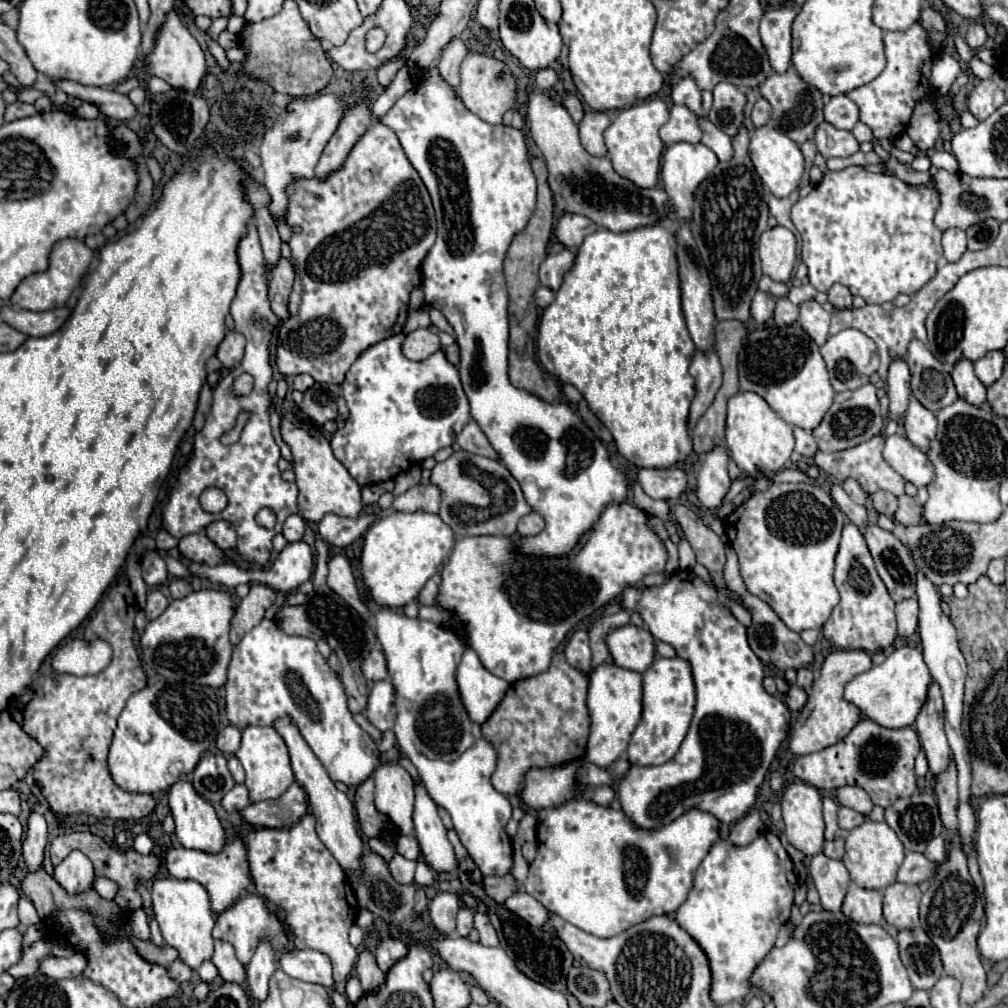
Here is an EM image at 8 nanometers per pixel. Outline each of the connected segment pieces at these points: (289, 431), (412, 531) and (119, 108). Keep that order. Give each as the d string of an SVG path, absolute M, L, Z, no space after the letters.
M290 414L282 418L280 432L282 432L282 440L290 446L292 456L294 456L296 486L300 490L298 508L300 508L302 518L310 522L320 522L320 518L328 512L346 516L346 518L360 516L360 512L364 510L362 496L360 496L362 488L356 480L352 480L348 470L336 460L336 456L332 454L330 442L322 436L322 432L312 430L310 426L302 422L294 422Z
M392 512L378 518L364 534L362 576L380 606L402 608L416 600L422 586L436 574L454 546L452 528L432 512Z
M54 80L54 84L64 90L68 96L80 98L84 102L96 104L100 112L106 118L116 118L116 120L130 120L136 114L134 104L130 102L128 96L118 94L110 88L92 88L92 86L82 86L74 80Z

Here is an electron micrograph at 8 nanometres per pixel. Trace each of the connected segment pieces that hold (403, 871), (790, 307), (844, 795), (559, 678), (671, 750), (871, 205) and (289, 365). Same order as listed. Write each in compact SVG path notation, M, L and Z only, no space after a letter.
M398 852L392 856L390 860L390 872L392 876L400 882L400 884L412 884L414 882L414 870L416 870L416 862L414 860L406 860L404 856L400 856Z
M778 298L776 310L774 310L774 322L780 324L792 324L798 318L798 306L794 306L788 298Z
M842 786L842 788L838 788L838 802L842 806L848 806L848 808L864 814L864 816L868 816L872 812L872 806L874 806L870 796L858 786Z
M562 652L554 654L546 672L514 682L494 714L482 724L482 734L498 750L498 766L492 774L492 786L516 796L524 788L526 772L532 768L564 766L586 754L590 734L590 716L586 708L588 676L570 664Z
M680 656L658 658L642 674L642 682L642 718L628 744L629 762L641 766L664 764L678 752L694 714L696 694L690 662Z
M848 166L848 168L840 170L840 172L826 172L822 182L818 182L814 186L814 192L810 192L806 198L800 198L792 206L792 222L794 222L794 226L800 232L802 242L804 242L802 244L802 260L808 266L810 284L818 292L828 292L832 284L840 282L840 284L848 286L854 296L862 296L868 304L884 304L884 302L894 300L898 294L914 294L914 292L918 292L936 274L938 248L940 248L940 236L942 236L942 232L938 232L938 228L932 222L936 210L938 210L938 194L932 188L928 188L928 186L908 186L900 178L884 176L884 174L872 174L872 172L866 172L860 166Z
M374 122L368 132L360 138L360 142L352 148L350 156L346 158L344 166L336 172L332 172L324 182L318 178L312 180L298 180L288 188L288 216L286 222L292 228L292 240L290 240L290 248L292 248L292 264L296 270L296 280L294 280L294 290L290 296L290 318L286 322L280 324L278 328L278 370L284 376L296 376L296 374L310 374L316 382L332 382L332 384L342 384L348 368L354 364L354 360L372 344L390 338L392 334L400 334L402 326L406 322L408 316L408 298L412 288L422 284L422 260L426 258L428 250L432 248L434 240L436 240L436 218L434 218L434 208L432 208L432 200L430 194L424 186L424 182L420 180L420 174L414 170L414 166L410 164L410 160L406 158L398 136L394 134L394 130L390 130L388 126Z

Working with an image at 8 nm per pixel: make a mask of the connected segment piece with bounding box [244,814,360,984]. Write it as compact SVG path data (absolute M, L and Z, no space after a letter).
M304 814L290 828L254 830L246 836L244 844L256 892L286 912L284 922L294 936L294 946L298 950L310 948L326 954L332 962L334 982L344 984L358 958L356 948L348 942L348 930L360 908L350 880L318 838L314 816Z

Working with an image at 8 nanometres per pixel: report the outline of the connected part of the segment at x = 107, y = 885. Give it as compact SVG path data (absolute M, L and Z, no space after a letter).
M106 876L96 878L96 880L94 880L94 888L96 888L96 892L98 892L102 898L106 898L106 900L112 900L112 898L116 896L116 892L118 892L118 884L114 884L114 880L110 880L110 878L106 878Z

